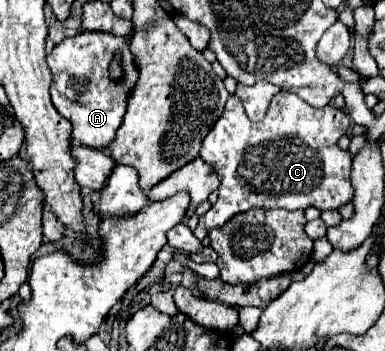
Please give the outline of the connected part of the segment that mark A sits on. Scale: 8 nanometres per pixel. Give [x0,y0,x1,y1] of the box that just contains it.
[47,31,139,149]

